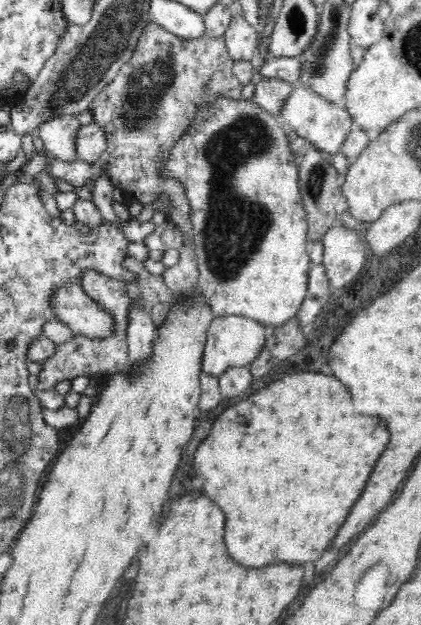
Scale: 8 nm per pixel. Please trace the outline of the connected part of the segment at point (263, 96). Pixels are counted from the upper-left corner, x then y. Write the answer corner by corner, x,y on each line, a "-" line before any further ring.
260,78
254,86
255,90
253,90
250,101
259,108
281,117
283,108
293,92
291,86
286,81
267,78

